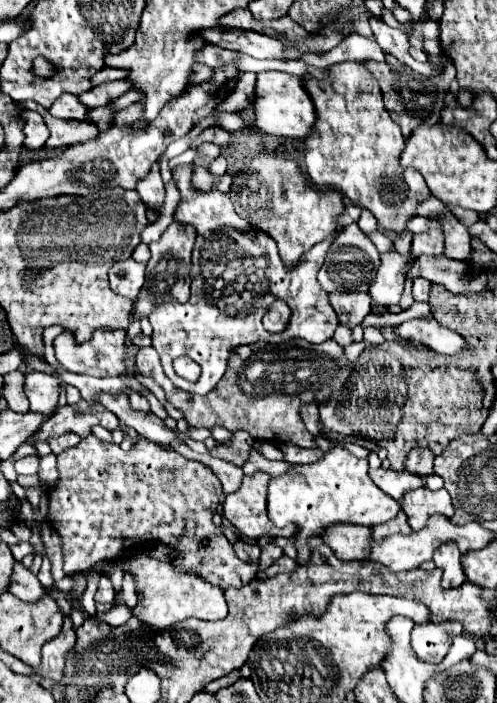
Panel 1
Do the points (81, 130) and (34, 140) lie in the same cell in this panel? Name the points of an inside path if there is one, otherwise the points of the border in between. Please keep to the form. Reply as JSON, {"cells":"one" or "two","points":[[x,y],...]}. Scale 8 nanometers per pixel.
{"cells":"two","points":[[29,110],[38,112],[45,120],[47,130],[50,132],[50,138],[48,139],[48,142],[46,143],[45,147]]}

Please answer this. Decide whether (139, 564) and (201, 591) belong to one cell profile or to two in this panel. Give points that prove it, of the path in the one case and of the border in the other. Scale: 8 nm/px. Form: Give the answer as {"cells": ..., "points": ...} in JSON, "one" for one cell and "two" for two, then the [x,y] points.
{"cells":"one","points":[[187,598]]}

